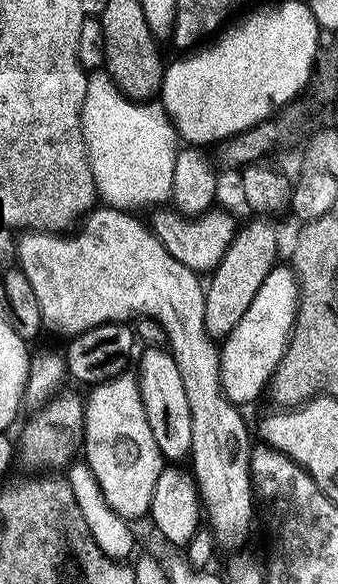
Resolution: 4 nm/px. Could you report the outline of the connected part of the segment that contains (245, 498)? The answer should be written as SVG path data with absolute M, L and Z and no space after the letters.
M96 207L82 218L81 224L74 231L24 232L17 241L17 268L25 275L25 279L29 279L29 284L37 294L43 328L48 334L56 333L62 339L70 339L98 325L119 323L124 320L123 309L136 309L140 318L151 318L164 329L166 344L177 363L177 371L181 371L181 383L185 383L185 395L189 398L189 411L193 419L189 465L192 465L190 468L193 470L206 524L220 546L239 545L251 529L251 516L257 513L251 488L253 442L247 434L247 421L239 414L242 412L224 397L219 383L220 346L205 331L204 282L200 274L185 267L185 263L177 263L177 259L165 251L163 244L144 222L142 225L137 218L126 213L129 212L126 208L123 209Z

